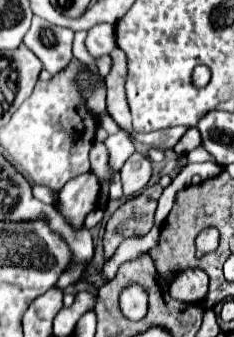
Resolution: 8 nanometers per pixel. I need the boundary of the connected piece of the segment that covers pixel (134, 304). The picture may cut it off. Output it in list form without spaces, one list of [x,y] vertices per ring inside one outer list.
[[[131,285],[123,291],[121,299],[121,311],[127,319],[143,319],[147,313],[147,293],[139,285]]]

